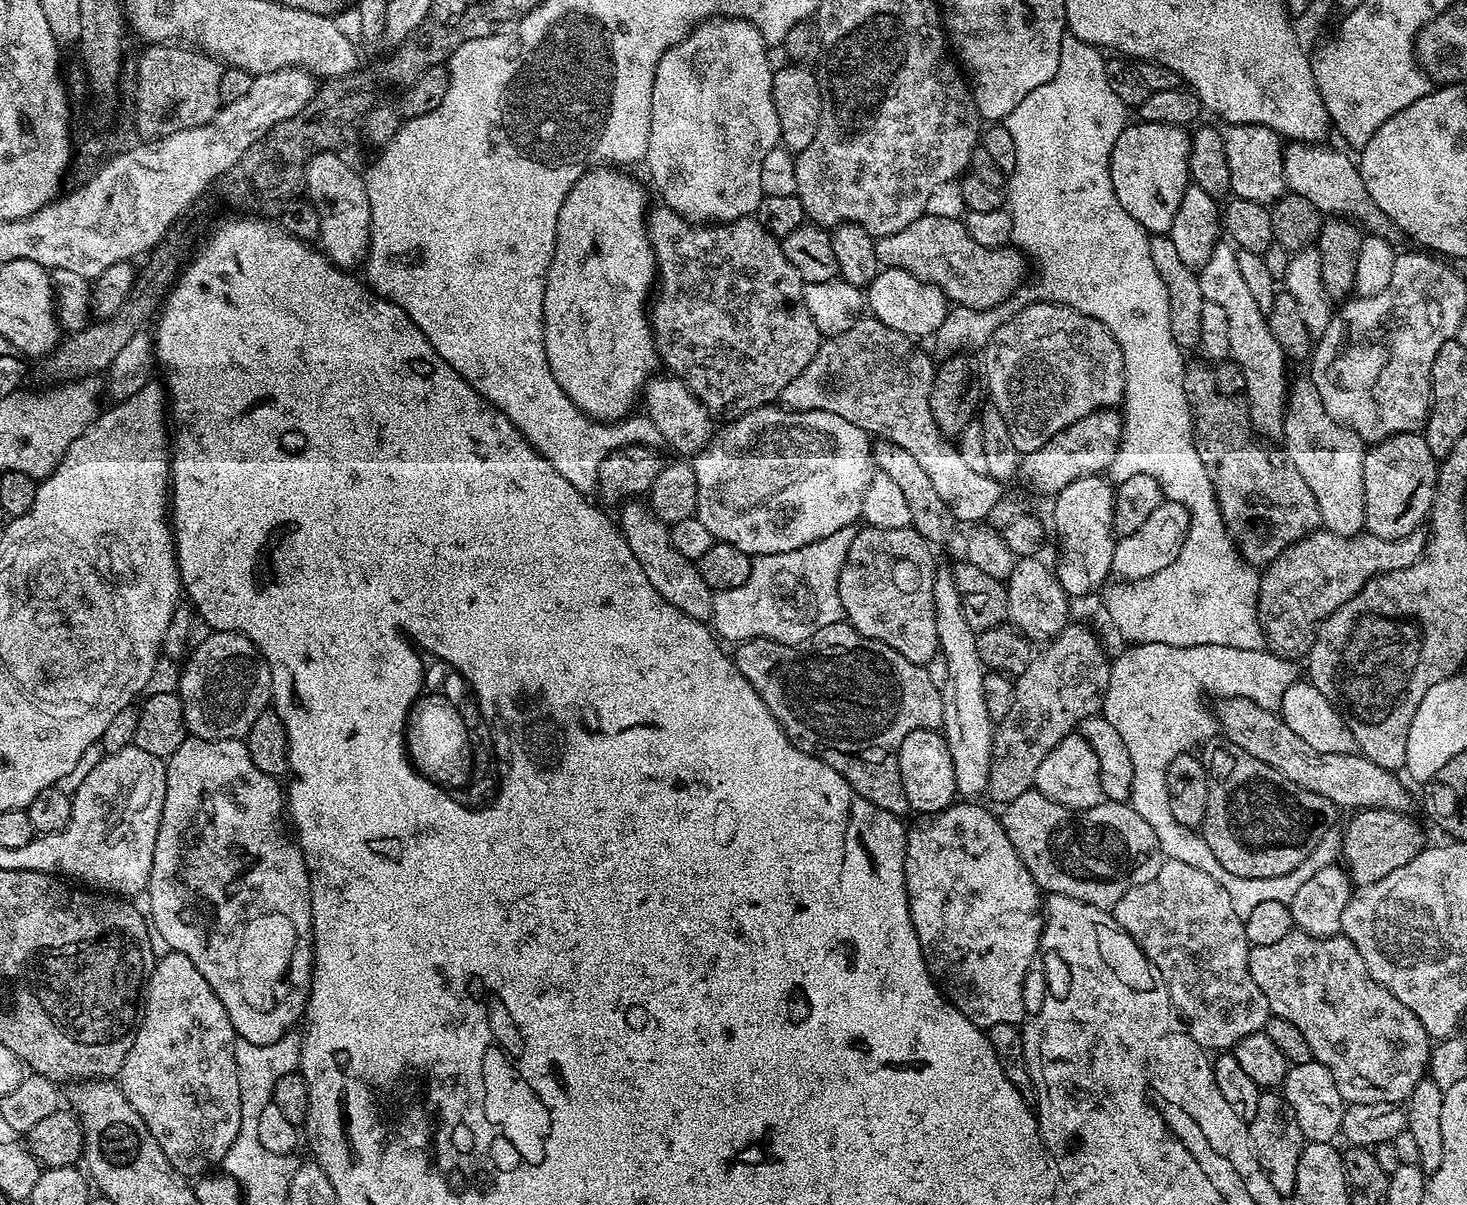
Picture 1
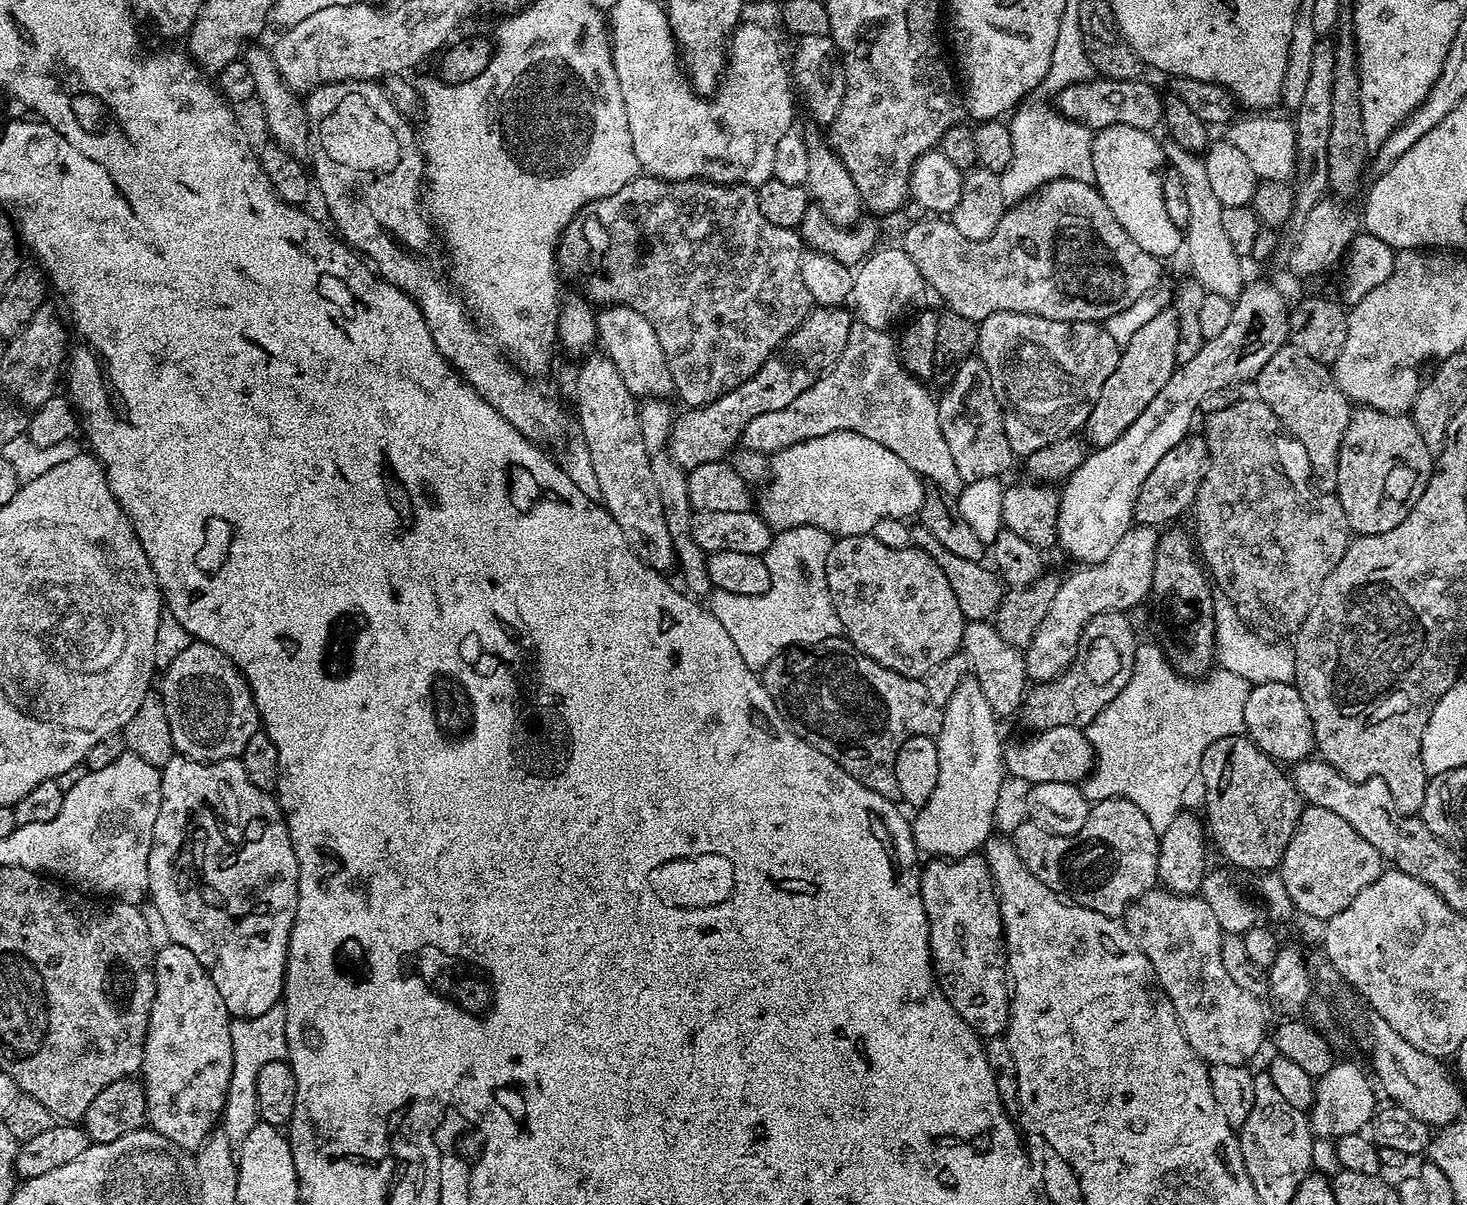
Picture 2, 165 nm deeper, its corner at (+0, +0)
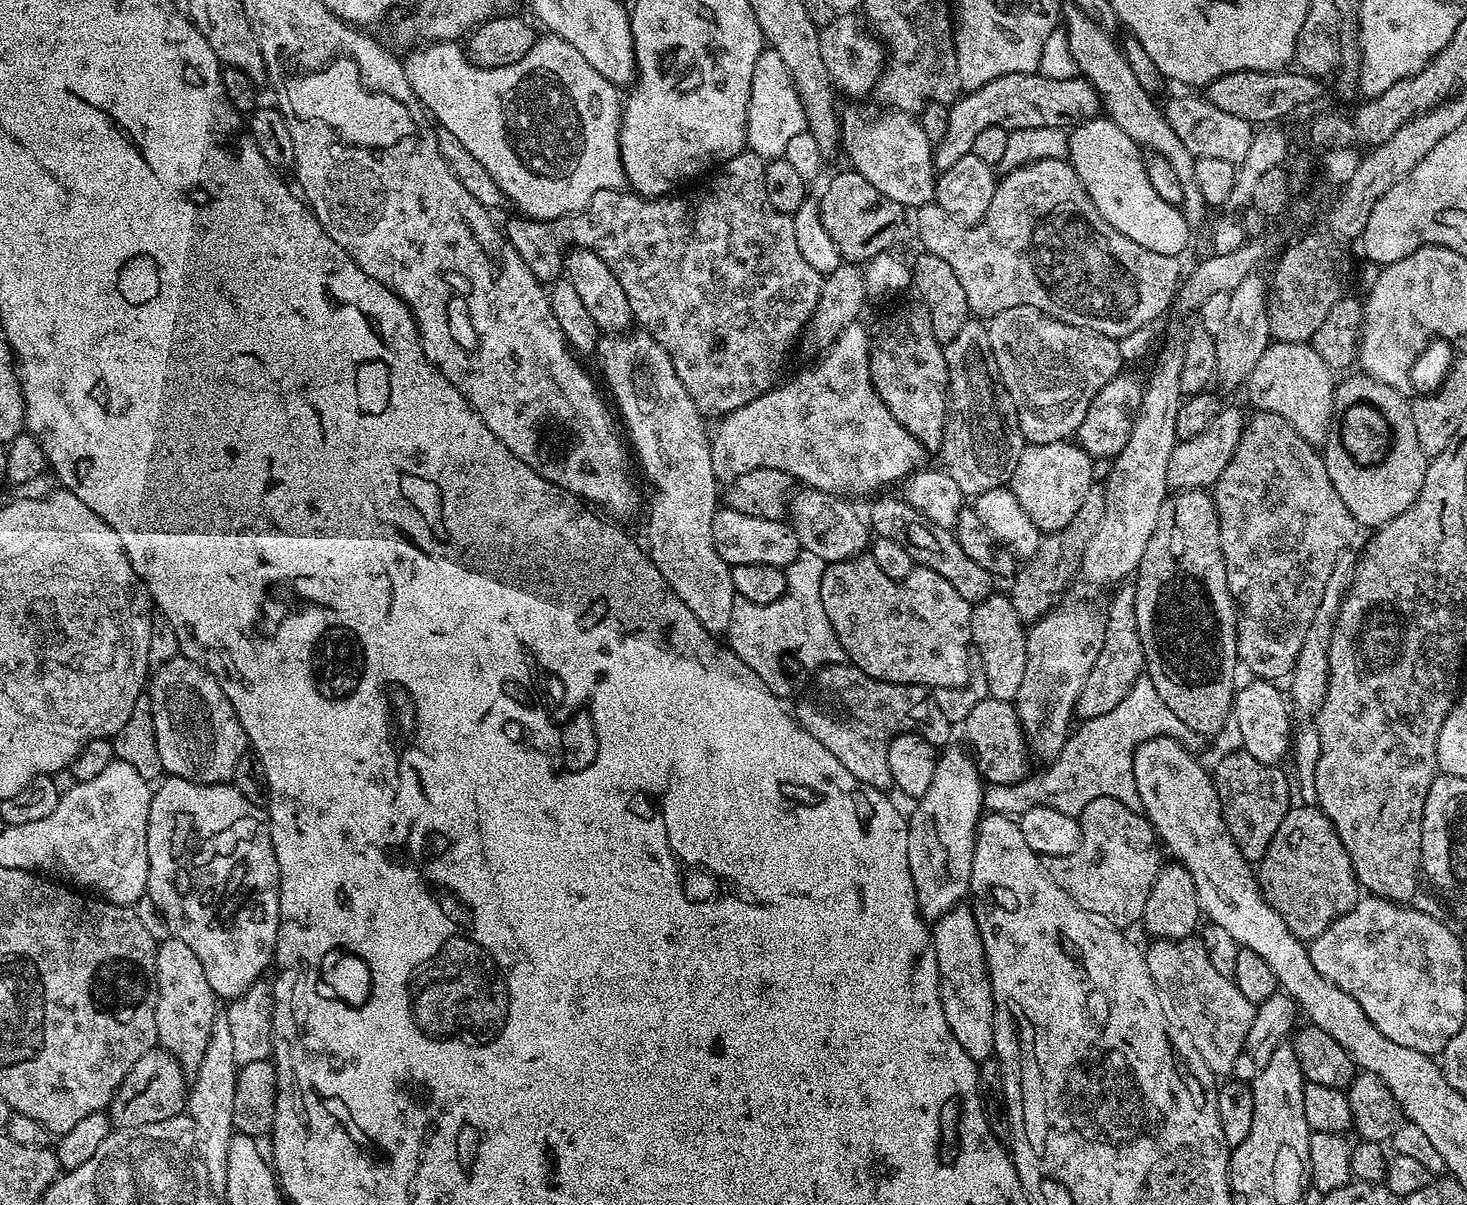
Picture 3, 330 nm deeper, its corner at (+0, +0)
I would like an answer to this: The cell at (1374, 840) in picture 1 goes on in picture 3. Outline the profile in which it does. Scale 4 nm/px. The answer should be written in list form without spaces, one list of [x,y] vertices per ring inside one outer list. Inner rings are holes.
[[[1289,807],[1278,834],[1258,864],[1260,890],[1272,901],[1282,922],[1299,940],[1316,940],[1339,916],[1346,913],[1361,899],[1362,889],[1356,880],[1350,854],[1336,833],[1336,827],[1319,807]]]

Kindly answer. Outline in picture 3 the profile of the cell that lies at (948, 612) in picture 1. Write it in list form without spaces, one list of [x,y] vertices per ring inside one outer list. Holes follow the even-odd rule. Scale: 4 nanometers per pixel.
[[[948,746],[937,755],[934,782],[915,801],[916,809],[908,821],[908,865],[910,878],[914,878],[916,901],[920,907],[920,914],[925,921],[935,922],[942,914],[961,903],[963,896],[969,895],[968,883],[972,877],[972,859],[976,845],[976,828],[980,825],[980,817],[985,811],[984,789],[985,781],[982,779],[980,769],[977,768],[975,759],[963,747],[952,748]]]

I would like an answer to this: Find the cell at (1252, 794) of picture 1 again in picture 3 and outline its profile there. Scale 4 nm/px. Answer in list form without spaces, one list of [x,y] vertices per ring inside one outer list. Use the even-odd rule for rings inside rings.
[[[1243,750],[1226,753],[1217,762],[1216,772],[1214,768],[1222,818],[1230,838],[1234,838],[1240,853],[1250,862],[1263,860],[1266,850],[1272,845],[1274,834],[1278,834],[1278,826],[1282,826],[1282,818],[1286,818],[1293,803],[1292,792],[1288,789],[1288,776],[1282,769],[1274,764],[1258,762],[1258,758]]]

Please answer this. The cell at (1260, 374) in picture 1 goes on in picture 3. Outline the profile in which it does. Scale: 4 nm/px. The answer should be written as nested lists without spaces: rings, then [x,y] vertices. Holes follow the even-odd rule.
[[[1068,2],[1062,8],[1062,28],[1068,34],[1070,42],[1070,54],[1074,54],[1076,71],[1083,79],[1088,80],[1094,86],[1094,90],[1100,96],[1100,103],[1107,119],[1113,120],[1131,140],[1139,142],[1148,152],[1162,154],[1174,166],[1178,174],[1178,182],[1182,182],[1184,191],[1184,203],[1182,211],[1189,225],[1196,226],[1204,220],[1204,215],[1210,211],[1205,203],[1202,190],[1198,188],[1196,177],[1196,157],[1192,156],[1186,146],[1182,146],[1182,138],[1174,134],[1170,122],[1164,117],[1161,107],[1155,104],[1153,93],[1150,93],[1138,84],[1134,78],[1133,70],[1121,51],[1117,41],[1109,33],[1103,32],[1094,22],[1078,10],[1075,3]]]

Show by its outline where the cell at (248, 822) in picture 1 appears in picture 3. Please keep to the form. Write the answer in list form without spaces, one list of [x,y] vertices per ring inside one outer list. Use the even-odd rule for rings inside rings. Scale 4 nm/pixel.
[[[168,776],[159,781],[158,787],[152,793],[150,802],[150,818],[146,830],[146,850],[148,851],[148,891],[147,899],[152,899],[154,907],[160,911],[164,924],[169,928],[175,939],[186,942],[194,954],[198,954],[198,962],[202,962],[202,970],[206,970],[206,979],[210,982],[210,990],[214,990],[217,998],[224,1002],[231,1002],[237,996],[241,996],[254,981],[261,979],[264,972],[269,971],[274,960],[276,950],[276,935],[280,925],[280,871],[278,870],[278,858],[274,854],[274,842],[272,841],[272,826],[268,819],[268,813],[264,808],[254,806],[254,802],[246,802],[242,794],[231,782],[222,784],[199,784],[190,782],[186,778]]]

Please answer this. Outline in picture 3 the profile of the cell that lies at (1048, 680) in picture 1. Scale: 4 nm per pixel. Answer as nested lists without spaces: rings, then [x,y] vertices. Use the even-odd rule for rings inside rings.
[[[1124,582],[1115,589],[1112,605],[1108,608],[1108,621],[1102,624],[1104,641],[1100,647],[1098,658],[1090,670],[1090,678],[1086,678],[1086,686],[1082,686],[1082,694],[1076,699],[1075,715],[1081,721],[1098,718],[1098,714],[1110,714],[1134,686],[1145,671],[1142,642],[1138,638],[1138,622],[1135,618],[1136,586],[1132,582]]]

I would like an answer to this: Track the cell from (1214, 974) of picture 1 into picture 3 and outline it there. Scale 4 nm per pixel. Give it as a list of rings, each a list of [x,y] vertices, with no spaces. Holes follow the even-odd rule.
[[[1203,939],[1152,942],[1152,945],[1146,948],[1144,957],[1146,966],[1150,970],[1150,978],[1154,978],[1154,986],[1162,998],[1162,1006],[1165,1014],[1168,1015],[1171,1031],[1177,1037],[1184,1036],[1183,1043],[1191,1051],[1200,1055],[1202,1062],[1206,1062],[1213,1076],[1227,1077],[1234,1066],[1234,1058],[1238,1058],[1246,1042],[1246,1034],[1250,1034],[1250,1026],[1256,1017],[1257,1005],[1252,1004],[1250,998],[1242,994],[1242,990],[1238,990],[1231,976],[1223,976],[1218,974],[1218,970],[1214,970],[1214,965],[1210,962],[1210,954],[1206,954]]]

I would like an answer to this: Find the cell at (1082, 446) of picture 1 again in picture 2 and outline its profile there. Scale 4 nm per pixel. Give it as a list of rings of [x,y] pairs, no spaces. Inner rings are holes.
[[[1172,306],[1161,307],[1150,322],[1145,322],[1130,342],[1122,346],[1118,366],[1114,366],[1114,374],[1106,378],[1106,386],[1102,386],[1102,394],[1098,394],[1098,402],[1094,402],[1094,410],[1090,410],[1090,418],[1084,424],[1082,432],[1089,445],[1096,448],[1110,446],[1150,406],[1150,401],[1158,395],[1158,390],[1170,382],[1170,374],[1177,368],[1176,350],[1178,348],[1178,318]]]

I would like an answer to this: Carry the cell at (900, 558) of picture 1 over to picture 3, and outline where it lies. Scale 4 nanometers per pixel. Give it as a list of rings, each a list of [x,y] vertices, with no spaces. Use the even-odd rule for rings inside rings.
[[[861,554],[829,563],[820,585],[822,607],[845,657],[866,674],[895,684],[921,684],[929,690],[942,686],[962,686],[968,681],[972,605],[962,598],[962,594],[958,594],[958,590],[954,590],[954,586],[950,586],[950,582],[946,582],[946,578],[942,578],[942,574],[916,566],[910,574],[906,574],[904,580],[886,578],[871,555]]]

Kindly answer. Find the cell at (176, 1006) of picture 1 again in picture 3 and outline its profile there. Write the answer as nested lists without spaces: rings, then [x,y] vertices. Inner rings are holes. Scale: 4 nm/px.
[[[175,938],[161,939],[156,945],[156,1039],[163,1048],[182,1065],[185,1073],[195,1074],[210,1042],[212,1027],[218,1015],[218,998],[210,990],[206,970],[198,962],[198,954]]]

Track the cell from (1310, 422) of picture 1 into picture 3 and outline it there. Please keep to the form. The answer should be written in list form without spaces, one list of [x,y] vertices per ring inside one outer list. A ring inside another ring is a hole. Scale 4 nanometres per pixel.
[[[1272,342],[1258,358],[1258,366],[1250,374],[1246,393],[1252,399],[1253,409],[1273,412],[1290,422],[1306,442],[1314,446],[1323,445],[1328,439],[1332,425],[1334,396],[1337,381],[1332,380],[1333,369],[1322,362],[1322,358],[1311,346],[1294,342]]]

